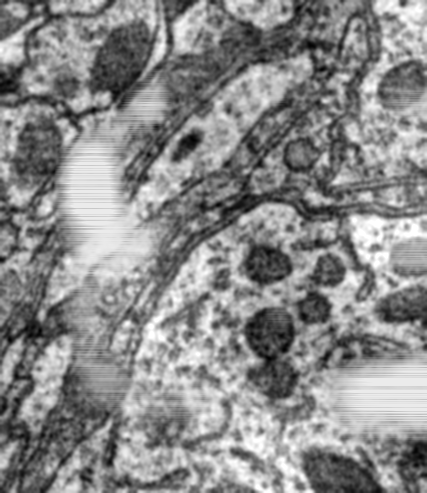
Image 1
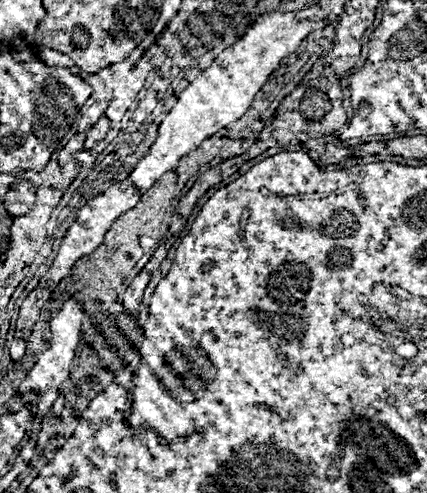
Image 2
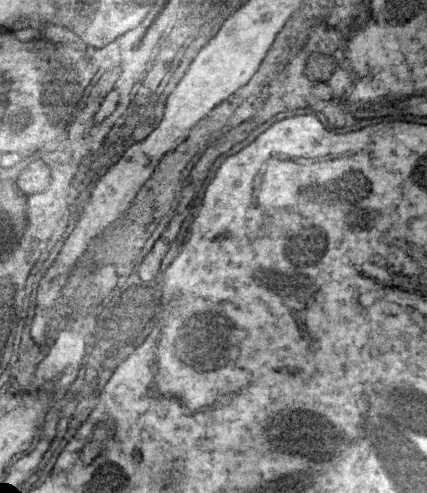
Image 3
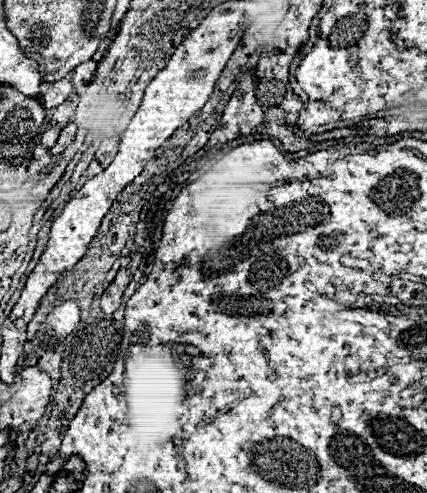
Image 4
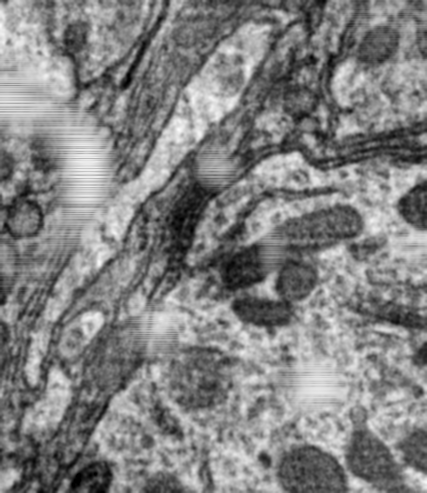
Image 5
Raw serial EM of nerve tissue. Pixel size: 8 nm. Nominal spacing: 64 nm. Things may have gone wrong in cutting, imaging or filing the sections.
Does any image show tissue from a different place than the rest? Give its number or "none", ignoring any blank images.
none

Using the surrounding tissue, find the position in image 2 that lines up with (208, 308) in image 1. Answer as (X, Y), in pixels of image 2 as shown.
(225, 260)

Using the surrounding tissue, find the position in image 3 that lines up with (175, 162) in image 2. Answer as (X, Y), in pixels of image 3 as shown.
(185, 131)

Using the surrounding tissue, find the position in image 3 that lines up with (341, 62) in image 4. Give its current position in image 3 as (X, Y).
(390, 41)

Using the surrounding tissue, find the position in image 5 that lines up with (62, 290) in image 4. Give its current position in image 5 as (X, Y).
(89, 293)

